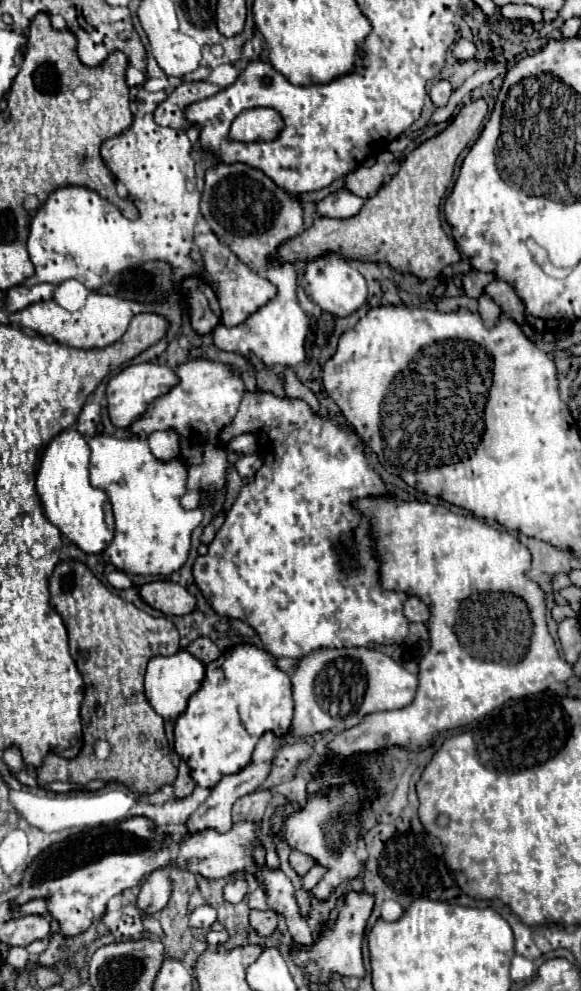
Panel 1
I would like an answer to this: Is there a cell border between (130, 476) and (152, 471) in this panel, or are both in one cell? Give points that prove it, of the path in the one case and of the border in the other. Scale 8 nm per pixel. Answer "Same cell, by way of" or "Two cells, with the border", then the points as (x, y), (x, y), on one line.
Same cell, by way of (142, 480)

